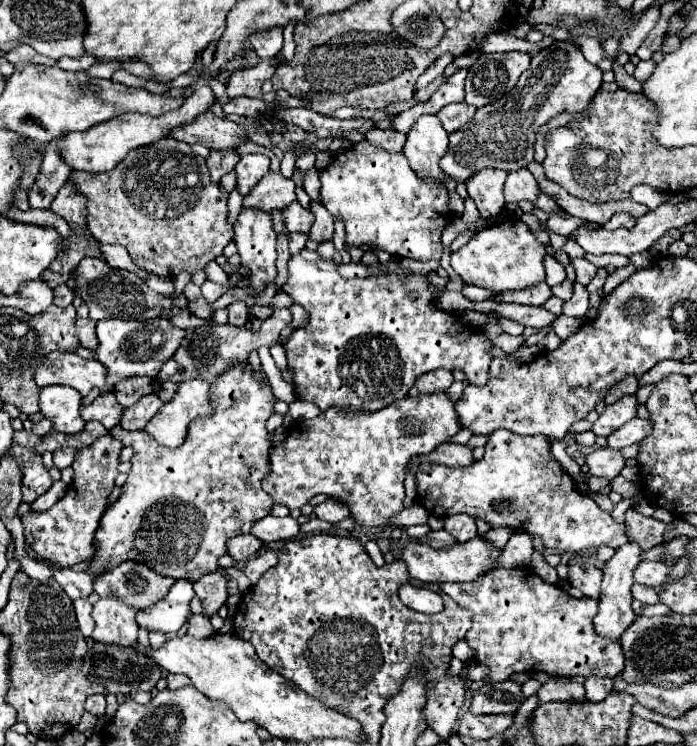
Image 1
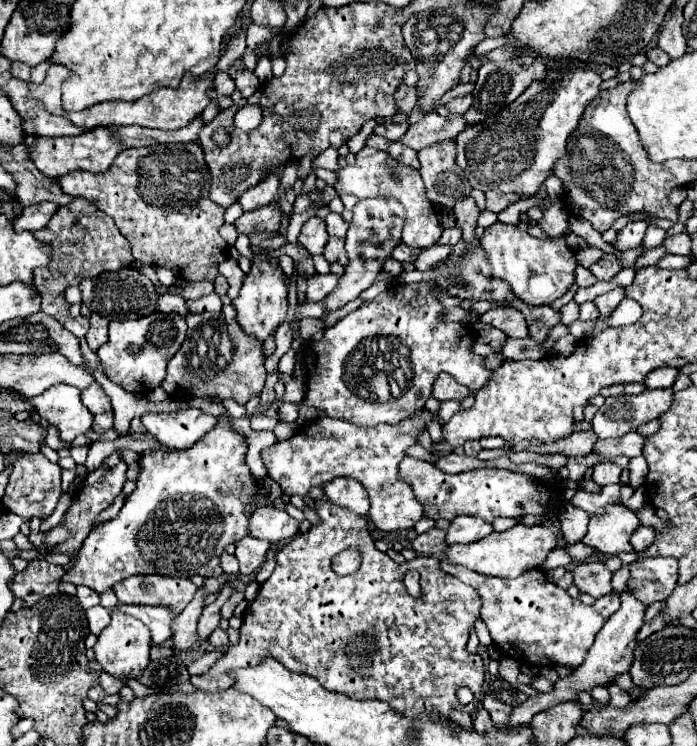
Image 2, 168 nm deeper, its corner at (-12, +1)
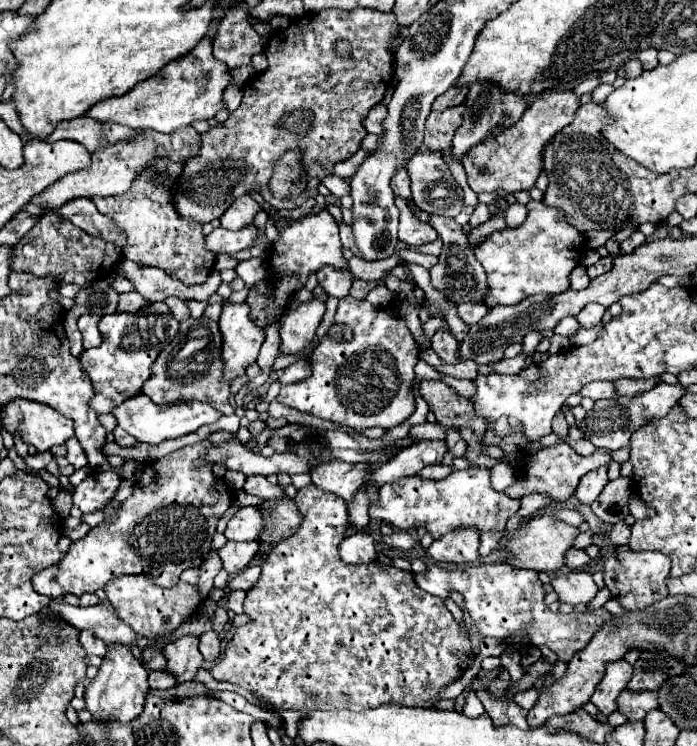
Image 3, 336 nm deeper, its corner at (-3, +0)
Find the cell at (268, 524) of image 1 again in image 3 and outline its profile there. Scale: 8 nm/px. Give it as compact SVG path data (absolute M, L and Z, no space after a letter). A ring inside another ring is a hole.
M241 507L229 519L225 537L229 541L257 541L259 529L263 529L263 515L255 507Z

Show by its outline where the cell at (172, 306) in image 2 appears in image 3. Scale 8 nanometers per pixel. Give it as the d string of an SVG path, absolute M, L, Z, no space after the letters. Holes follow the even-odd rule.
M129 291L129 293L121 293L121 295L119 295L117 311L119 311L119 313L125 313L125 311L127 311L127 313L135 313L135 311L147 307L147 305L149 305L149 303L143 301L143 297L139 297L139 293Z

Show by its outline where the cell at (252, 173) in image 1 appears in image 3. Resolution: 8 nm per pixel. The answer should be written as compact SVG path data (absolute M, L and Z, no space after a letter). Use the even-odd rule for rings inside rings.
M243 195L233 201L233 205L223 213L223 217L219 217L221 227L231 229L231 231L249 227L253 223L253 217L257 211L261 211L261 205L257 201L253 201L249 195Z

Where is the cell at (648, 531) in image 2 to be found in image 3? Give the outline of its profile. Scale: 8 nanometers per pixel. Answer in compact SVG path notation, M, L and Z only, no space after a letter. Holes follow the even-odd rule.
M623 521L615 523L615 525L611 527L611 531L607 533L607 537L609 537L609 541L611 541L613 545L627 545L629 535L631 535L631 529L629 529L629 525L625 525Z

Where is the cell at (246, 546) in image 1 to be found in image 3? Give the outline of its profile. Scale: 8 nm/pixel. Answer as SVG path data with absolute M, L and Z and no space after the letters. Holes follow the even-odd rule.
M227 541L227 545L219 549L219 557L223 561L223 569L229 571L231 575L243 571L249 565L249 561L255 557L257 549L259 549L257 541L245 541L245 543Z

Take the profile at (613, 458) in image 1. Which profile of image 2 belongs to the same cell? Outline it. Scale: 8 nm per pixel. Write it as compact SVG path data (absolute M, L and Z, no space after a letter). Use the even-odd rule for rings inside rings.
M600 462L600 464L594 466L592 478L594 478L594 482L598 486L606 486L606 484L618 484L620 474L622 474L622 470L616 464L612 464L612 462Z

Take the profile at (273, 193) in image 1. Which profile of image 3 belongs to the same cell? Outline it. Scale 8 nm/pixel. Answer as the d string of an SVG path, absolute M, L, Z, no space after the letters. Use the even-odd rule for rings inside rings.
M255 225L247 227L247 229L241 229L241 231L229 231L229 229L213 229L211 235L205 237L205 247L213 253L213 255L219 255L219 253L237 253L241 249L247 249L253 245L257 237L257 229Z

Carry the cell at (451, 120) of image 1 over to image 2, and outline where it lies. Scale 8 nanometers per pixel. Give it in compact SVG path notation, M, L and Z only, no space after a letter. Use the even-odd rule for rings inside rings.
M430 112L418 124L410 126L400 142L408 144L414 150L422 150L424 146L430 146L432 142L436 144L442 140L454 140L456 134L464 130L464 126L466 126L464 116L442 118L440 114Z

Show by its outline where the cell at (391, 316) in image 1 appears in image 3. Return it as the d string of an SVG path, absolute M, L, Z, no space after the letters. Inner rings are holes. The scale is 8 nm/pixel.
M345 297L339 301L339 309L335 315L335 321L341 325L349 325L353 329L353 341L331 341L329 337L323 337L321 343L315 347L311 361L311 377L307 377L301 383L283 385L277 401L297 409L303 415L315 415L325 421L333 421L337 425L345 427L383 427L391 429L395 425L401 425L405 419L409 419L415 411L415 395L413 395L413 379L415 379L415 365L417 365L417 343L407 329L405 321L399 317L397 309L383 309L375 307L369 301L357 301L353 297Z

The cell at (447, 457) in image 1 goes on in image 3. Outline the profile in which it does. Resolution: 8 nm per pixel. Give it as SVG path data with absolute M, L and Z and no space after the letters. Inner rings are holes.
M429 465L427 469L421 469L417 475L421 477L421 479L443 479L443 477L447 477L451 473L451 467L447 467L447 465Z

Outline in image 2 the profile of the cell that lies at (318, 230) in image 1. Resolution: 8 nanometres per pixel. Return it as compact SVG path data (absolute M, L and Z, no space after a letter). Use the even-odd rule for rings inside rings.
M330 236L326 248L324 248L324 258L328 262L340 262L340 264L346 264L348 262L348 256L346 256L346 250L344 250L344 238L336 238L336 236Z

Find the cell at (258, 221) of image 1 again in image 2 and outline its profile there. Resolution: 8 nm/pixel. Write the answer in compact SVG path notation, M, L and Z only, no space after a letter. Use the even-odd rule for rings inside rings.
M260 250L254 252L254 260L252 260L252 270L246 274L244 278L244 286L240 290L240 296L232 302L232 306L238 312L238 322L244 328L244 332L254 332L254 336L258 340L266 340L266 336L270 336L280 322L286 318L288 312L288 286L286 286L286 272L280 266L272 266L272 258L276 254L272 250Z

